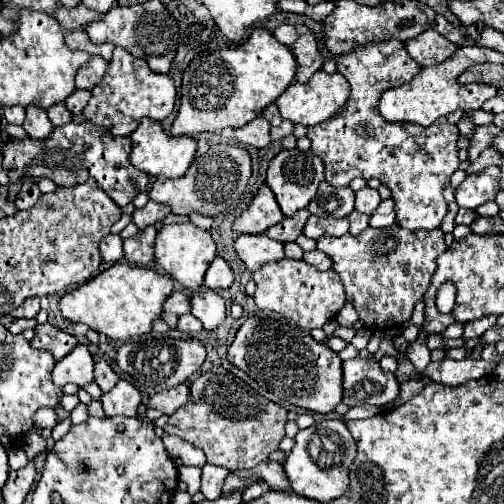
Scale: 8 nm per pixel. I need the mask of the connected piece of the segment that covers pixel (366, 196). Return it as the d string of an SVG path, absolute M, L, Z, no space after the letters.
M365 186L355 196L355 210L363 212L363 214L373 214L375 208L379 206L379 202L381 202L379 192L373 190L373 188L369 188L369 186Z

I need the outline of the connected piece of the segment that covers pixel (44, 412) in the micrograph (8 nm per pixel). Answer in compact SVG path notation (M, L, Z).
M39 408L37 412L35 412L35 416L33 416L33 420L35 420L35 428L39 428L39 430L43 430L43 428L53 428L55 426L55 420L57 420L57 414L55 414L55 410L53 408Z

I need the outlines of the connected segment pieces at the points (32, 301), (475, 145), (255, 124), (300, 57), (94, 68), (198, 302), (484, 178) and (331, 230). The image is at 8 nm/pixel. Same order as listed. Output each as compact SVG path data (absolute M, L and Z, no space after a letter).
M27 298L15 312L11 312L13 318L35 318L39 312L39 298Z
M489 124L489 126L477 126L475 128L475 134L473 134L473 140L469 142L469 162L473 162L475 158L479 158L479 154L489 148L493 144L493 138L499 136L501 130L495 126L495 124Z
M257 116L255 120L251 120L251 124L241 126L239 130L235 130L235 138L245 144L245 146L253 146L253 148L265 148L271 142L269 136L269 124L263 116Z
M297 26L297 32L299 32L299 40L291 46L291 50L297 58L297 64L299 64L295 80L307 82L313 76L313 72L323 68L323 56L319 52L315 34L307 26Z
M93 56L91 62L77 72L75 86L79 90L91 90L95 88L95 84L99 84L99 80L103 80L105 72L107 72L107 62L101 56Z
M213 290L195 292L191 296L191 314L201 320L205 330L215 330L225 320L225 302Z
M491 166L485 168L481 174L469 174L457 188L455 202L459 204L459 208L475 210L485 202L495 200L499 190L499 166Z
M309 216L305 228L303 228L303 234L307 238L321 238L321 236L343 236L347 234L349 230L349 220L347 218L341 218L341 220L335 220L335 218L321 218L321 216Z

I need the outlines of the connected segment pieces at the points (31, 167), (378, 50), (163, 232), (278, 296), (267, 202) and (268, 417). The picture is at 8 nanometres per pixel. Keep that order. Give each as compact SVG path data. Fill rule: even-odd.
M69 122L63 128L55 128L47 140L17 140L9 138L3 148L3 166L9 170L9 200L15 200L21 184L21 176L51 178L57 186L75 186L89 178L95 178L99 188L103 188L121 208L127 206L139 192L147 190L149 176L137 170L129 162L131 140L129 138L113 138L103 128L91 122Z
M387 40L381 44L361 44L355 52L337 58L337 72L351 84L351 96L345 110L333 120L309 128L311 150L325 164L325 180L331 186L349 186L353 178L377 178L393 192L397 224L407 230L439 228L447 202L443 188L459 168L459 130L447 118L439 118L429 128L415 124L387 122L377 108L381 92L411 82L421 66L405 52L403 42Z
M191 222L167 224L159 230L155 240L155 262L187 290L199 290L203 286L205 270L215 256L217 256L217 244L211 238L209 230L193 226Z
M283 258L279 262L265 264L253 274L253 280L257 284L257 290L253 294L257 308L263 312L279 314L303 330L321 328L325 322L333 320L345 304L345 290L335 270L321 272L317 268L311 268L305 260Z
M263 184L251 202L251 206L233 222L233 230L241 234L263 234L267 228L279 224L283 220L283 212L279 212L279 204L273 192Z
M213 368L195 378L189 402L169 418L165 432L201 448L209 464L235 472L267 462L269 454L279 450L279 442L285 436L285 424L287 410L283 406L263 398L231 372Z

